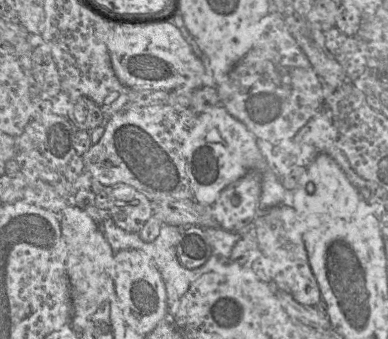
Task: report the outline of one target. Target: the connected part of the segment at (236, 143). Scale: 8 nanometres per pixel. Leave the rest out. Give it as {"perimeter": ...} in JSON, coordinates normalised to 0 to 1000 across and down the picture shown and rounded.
{"perimeter":[[[570,307],[510,336],[474,422],[474,463],[497,584],[521,605],[549,605],[572,560],[642,504],[673,516],[670,617],[711,608],[740,584],[742,563],[675,454],[665,407]]]}

